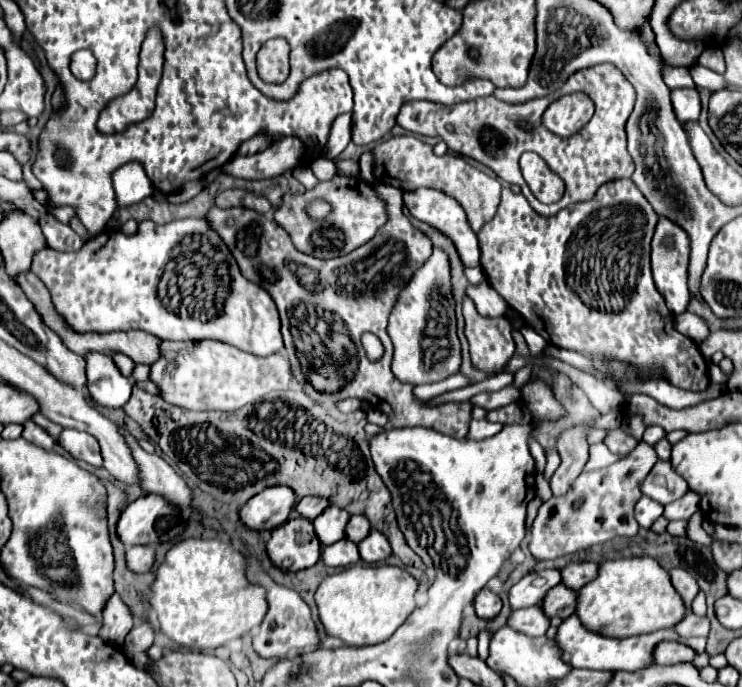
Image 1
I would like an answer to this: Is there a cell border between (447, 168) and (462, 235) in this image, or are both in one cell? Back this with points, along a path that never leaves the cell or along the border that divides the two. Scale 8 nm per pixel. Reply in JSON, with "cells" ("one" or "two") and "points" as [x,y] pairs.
{"cells":"two","points":[[404,191],[426,187],[445,192],[449,197],[455,198],[460,203],[468,217],[469,225],[477,233]]}

